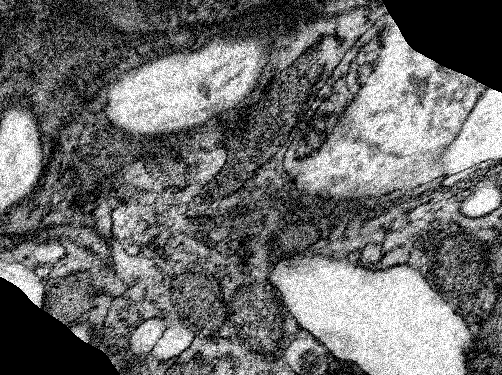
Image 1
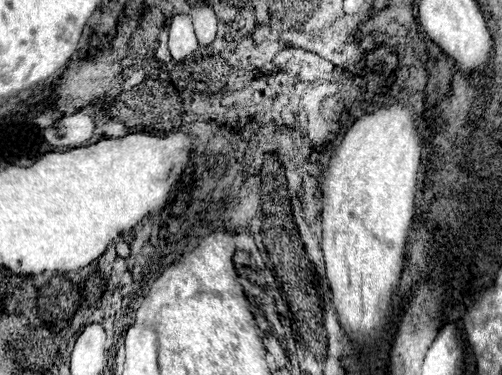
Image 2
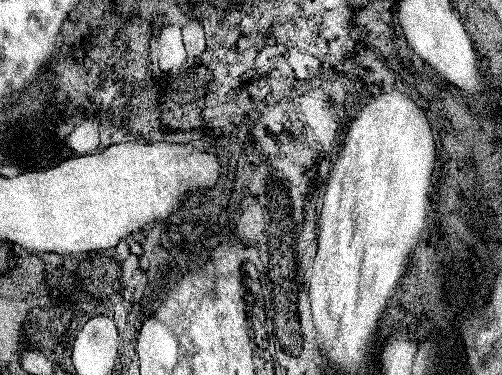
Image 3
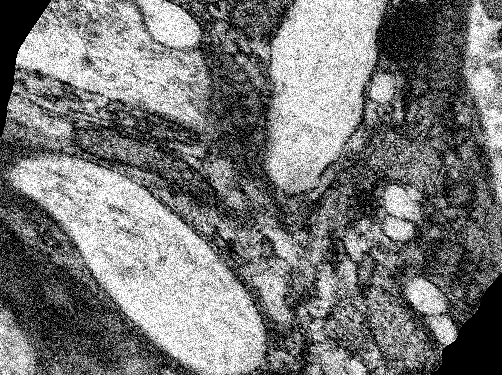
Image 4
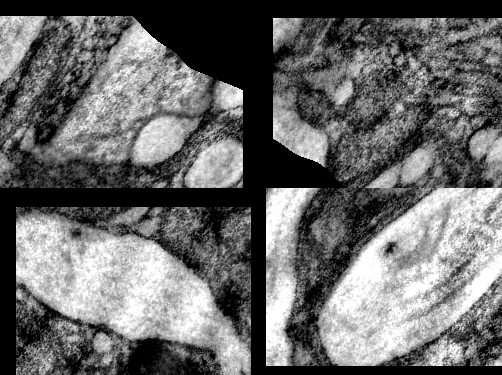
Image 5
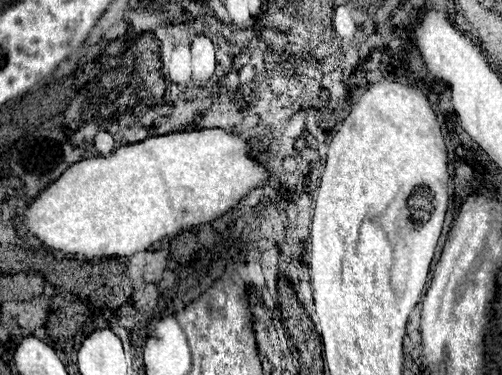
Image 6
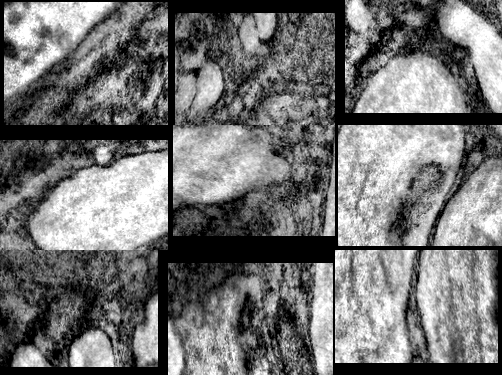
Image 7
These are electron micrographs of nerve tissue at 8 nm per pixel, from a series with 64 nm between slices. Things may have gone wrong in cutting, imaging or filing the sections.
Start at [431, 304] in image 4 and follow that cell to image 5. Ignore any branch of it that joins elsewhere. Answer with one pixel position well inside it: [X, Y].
[418, 163]

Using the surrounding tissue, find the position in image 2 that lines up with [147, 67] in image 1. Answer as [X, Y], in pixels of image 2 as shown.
[402, 192]

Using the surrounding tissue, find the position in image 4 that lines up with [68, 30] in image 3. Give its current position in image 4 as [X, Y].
[472, 119]

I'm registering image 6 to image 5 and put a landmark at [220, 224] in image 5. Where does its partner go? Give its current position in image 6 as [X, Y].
[82, 306]

